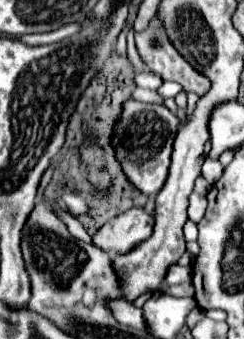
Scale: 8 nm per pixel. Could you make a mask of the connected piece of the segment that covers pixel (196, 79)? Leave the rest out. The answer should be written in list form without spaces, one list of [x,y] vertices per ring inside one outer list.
[[[156,17],[150,21],[148,29],[144,33],[136,33],[136,47],[146,63],[146,67],[160,75],[164,81],[176,81],[184,87],[184,91],[206,93],[210,89],[210,79],[202,77],[172,45],[168,35],[162,31]]]

